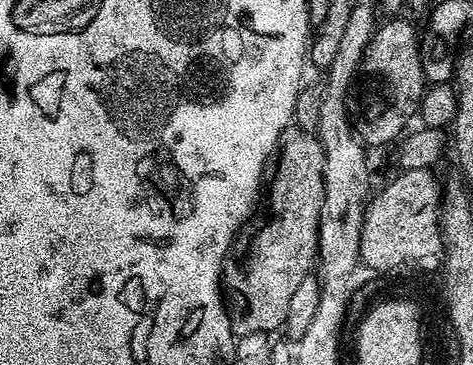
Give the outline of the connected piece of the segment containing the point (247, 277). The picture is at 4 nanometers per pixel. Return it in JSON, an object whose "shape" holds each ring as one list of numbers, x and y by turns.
{"shape":[[292,125,283,130,277,151,280,156,283,154,283,160,276,165,275,176,271,179,271,216,267,219,267,227,257,228,255,236,248,243,242,237,236,238,223,260,221,283,229,300,231,330,236,336,272,333,271,331,277,330,278,327,280,330,286,324,293,292,297,285,301,285,301,281,309,278,317,263,325,173,323,146,319,144,318,134,312,133,306,126]]}

